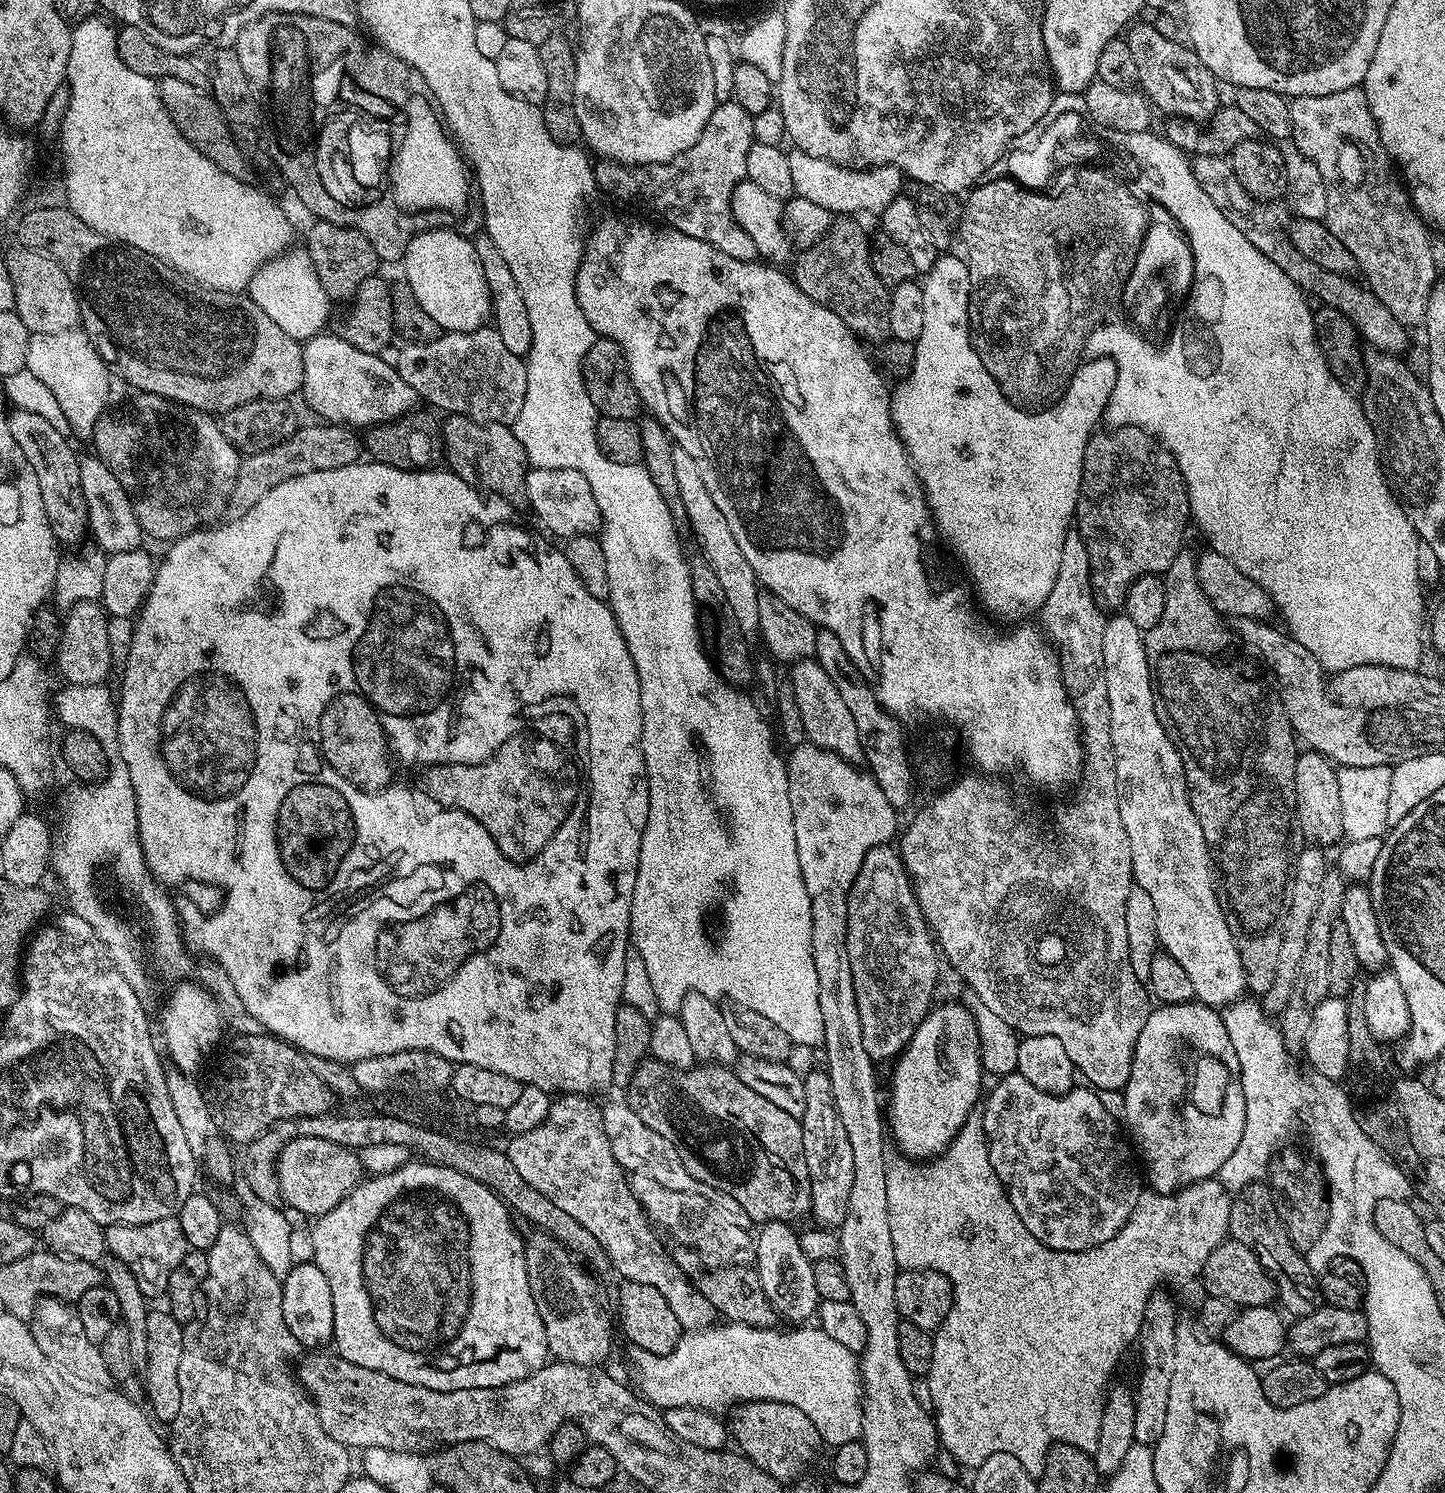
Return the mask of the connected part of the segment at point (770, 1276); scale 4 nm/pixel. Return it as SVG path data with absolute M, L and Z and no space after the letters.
M769 1220L759 1225L760 1233L755 1233L756 1258L754 1267L758 1282L766 1294L769 1304L781 1317L789 1320L789 1325L800 1326L817 1315L820 1296L814 1282L813 1261L802 1254L797 1233L791 1232L782 1220Z

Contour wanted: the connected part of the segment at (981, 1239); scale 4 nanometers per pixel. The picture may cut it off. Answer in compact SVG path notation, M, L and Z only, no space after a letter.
M969 1118L968 1121L960 1127L958 1134L948 1144L948 1148L939 1156L935 1157L931 1162L913 1162L908 1158L899 1158L900 1160L891 1161L888 1164L888 1173L886 1174L886 1206L888 1207L888 1221L890 1222L890 1238L894 1238L894 1258L897 1265L901 1269L910 1268L929 1268L935 1272L941 1272L945 1278L952 1284L952 1309L946 1314L946 1318L940 1323L939 1328L935 1329L932 1337L932 1345L934 1346L934 1354L930 1362L930 1370L926 1377L928 1383L928 1396L932 1399L930 1403L931 1411L934 1413L936 1421L936 1434L939 1443L942 1445L949 1457L955 1460L957 1465L964 1464L969 1470L975 1470L982 1466L982 1462L986 1462L986 1458L990 1458L990 1454L1014 1454L1014 1458L1018 1458L1018 1462L1022 1462L1022 1466L1031 1476L1039 1477L1044 1470L1044 1459L1048 1457L1048 1451L1052 1449L1053 1444L1072 1444L1076 1448L1081 1448L1083 1452L1095 1454L1098 1450L1098 1430L1102 1426L1102 1410L1104 1409L1104 1398L1106 1389L1109 1387L1110 1381L1113 1379L1112 1371L1116 1368L1116 1363L1120 1360L1120 1355L1127 1350L1128 1344L1135 1345L1140 1335L1140 1327L1144 1321L1144 1311L1146 1310L1146 1302L1151 1298L1152 1293L1161 1287L1160 1284L1165 1280L1166 1283L1172 1284L1175 1280L1188 1280L1191 1276L1199 1277L1201 1275L1206 1258L1210 1258L1210 1254L1218 1247L1222 1241L1229 1239L1228 1223L1230 1222L1230 1206L1233 1197L1227 1188L1220 1185L1219 1179L1200 1180L1197 1184L1191 1184L1178 1192L1172 1192L1168 1196L1163 1196L1160 1192L1151 1190L1141 1191L1140 1197L1136 1200L1134 1210L1130 1214L1130 1218L1122 1226L1122 1230L1118 1230L1118 1234L1114 1238L1110 1238L1106 1242L1102 1242L1097 1248L1087 1248L1081 1252L1063 1252L1062 1250L1054 1250L1050 1246L1046 1246L1042 1242L1038 1242L1038 1238L1034 1238L1034 1234L1030 1234L1030 1230L1026 1230L1026 1226L1022 1226L1022 1218L1018 1218L1018 1214L1014 1210L1014 1206L1008 1197L1008 1190L1002 1186L1002 1182L998 1178L998 1174L994 1174L994 1166L990 1166L990 1158L988 1157L988 1145L984 1142L984 1125L979 1119Z

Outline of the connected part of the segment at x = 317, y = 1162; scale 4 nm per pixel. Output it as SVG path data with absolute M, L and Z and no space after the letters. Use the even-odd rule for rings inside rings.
M294 1138L286 1142L286 1148L276 1163L276 1177L283 1203L288 1203L287 1207L293 1213L301 1212L311 1218L319 1218L334 1210L342 1198L355 1190L365 1172L359 1155L353 1149L338 1146L338 1142L326 1142L326 1138Z

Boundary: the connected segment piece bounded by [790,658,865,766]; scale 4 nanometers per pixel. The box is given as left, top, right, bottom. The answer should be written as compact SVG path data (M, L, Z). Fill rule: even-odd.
M816 658L797 660L791 668L790 683L798 702L798 714L807 741L817 748L824 748L827 752L849 760L851 764L863 765L865 758L862 742L858 738L858 726L854 726L854 718L850 718L850 709L846 707L846 702L842 702L842 694L838 694L834 678L830 678L828 671Z

